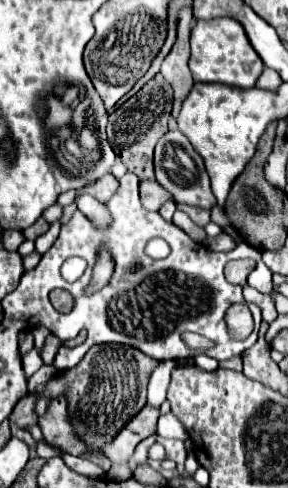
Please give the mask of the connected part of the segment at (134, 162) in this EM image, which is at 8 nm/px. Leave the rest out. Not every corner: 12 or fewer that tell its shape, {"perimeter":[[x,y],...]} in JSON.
{"perimeter":[[157,74],[109,114],[107,136],[129,172],[153,178],[173,88]]}

